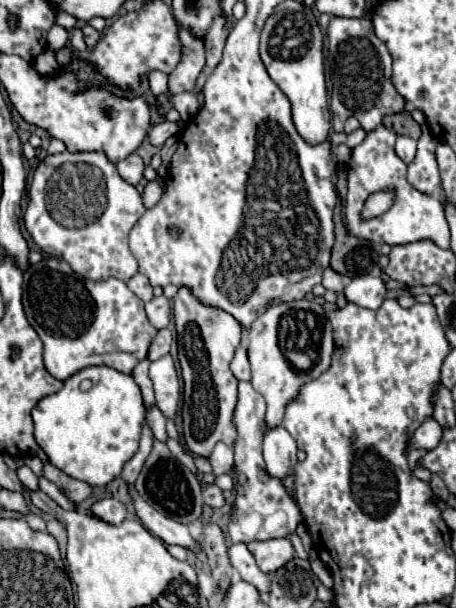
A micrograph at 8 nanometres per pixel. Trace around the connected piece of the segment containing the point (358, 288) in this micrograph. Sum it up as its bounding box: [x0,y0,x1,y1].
[344,276,386,310]

